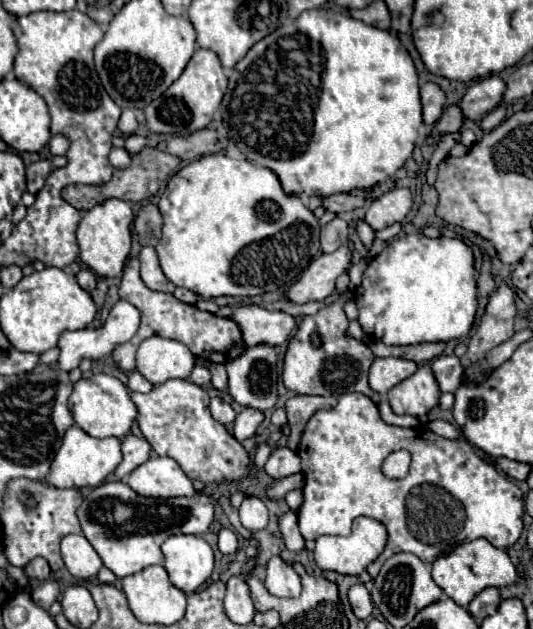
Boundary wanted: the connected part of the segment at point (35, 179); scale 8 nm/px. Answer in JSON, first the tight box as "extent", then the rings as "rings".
{"extent":[26,160,51,194],"rings":[[[39,160],[26,167],[27,191],[37,194],[45,185],[45,180],[51,172],[51,162],[49,160]]]}

